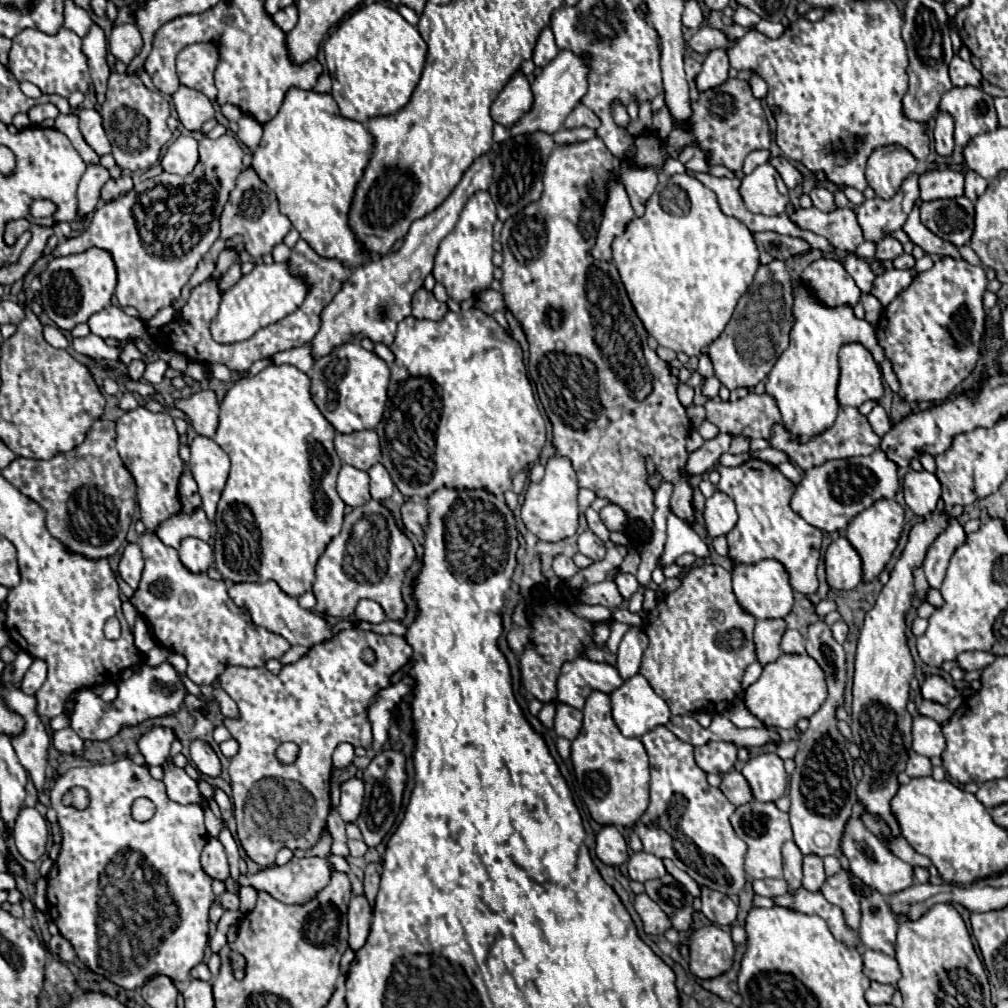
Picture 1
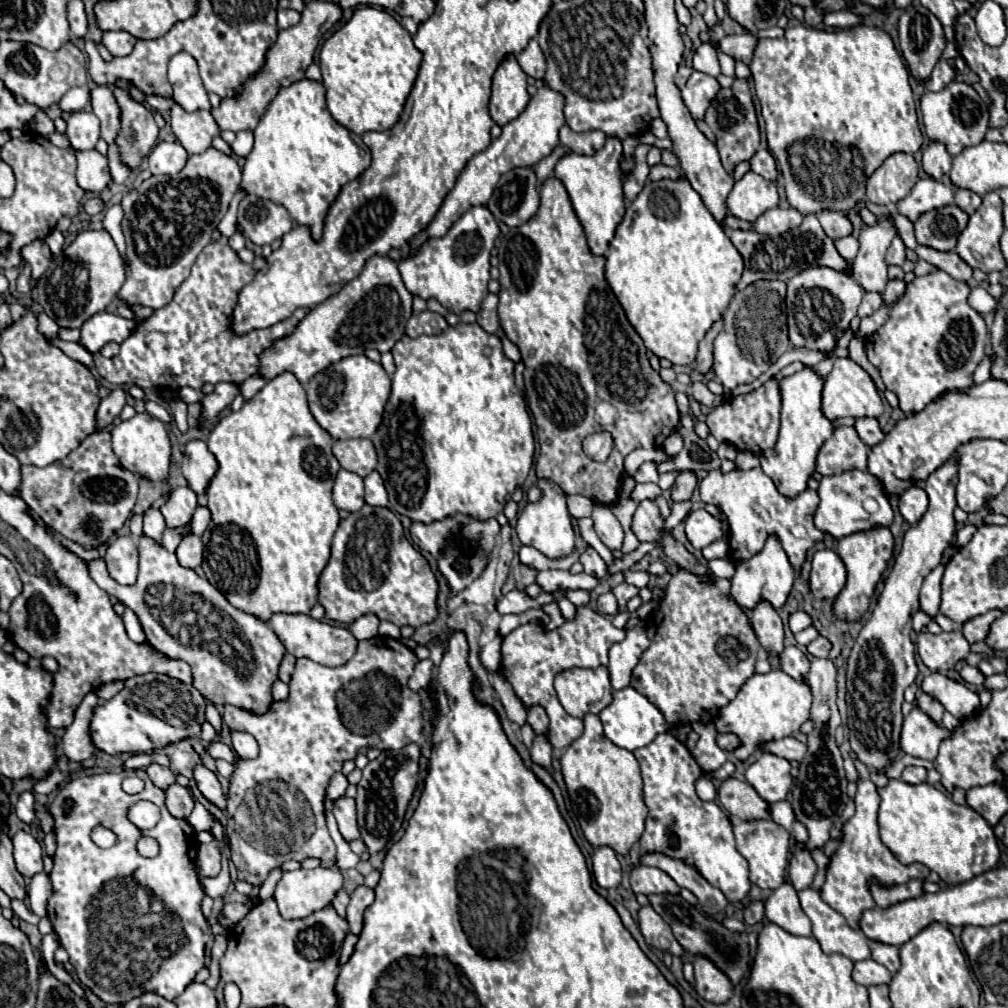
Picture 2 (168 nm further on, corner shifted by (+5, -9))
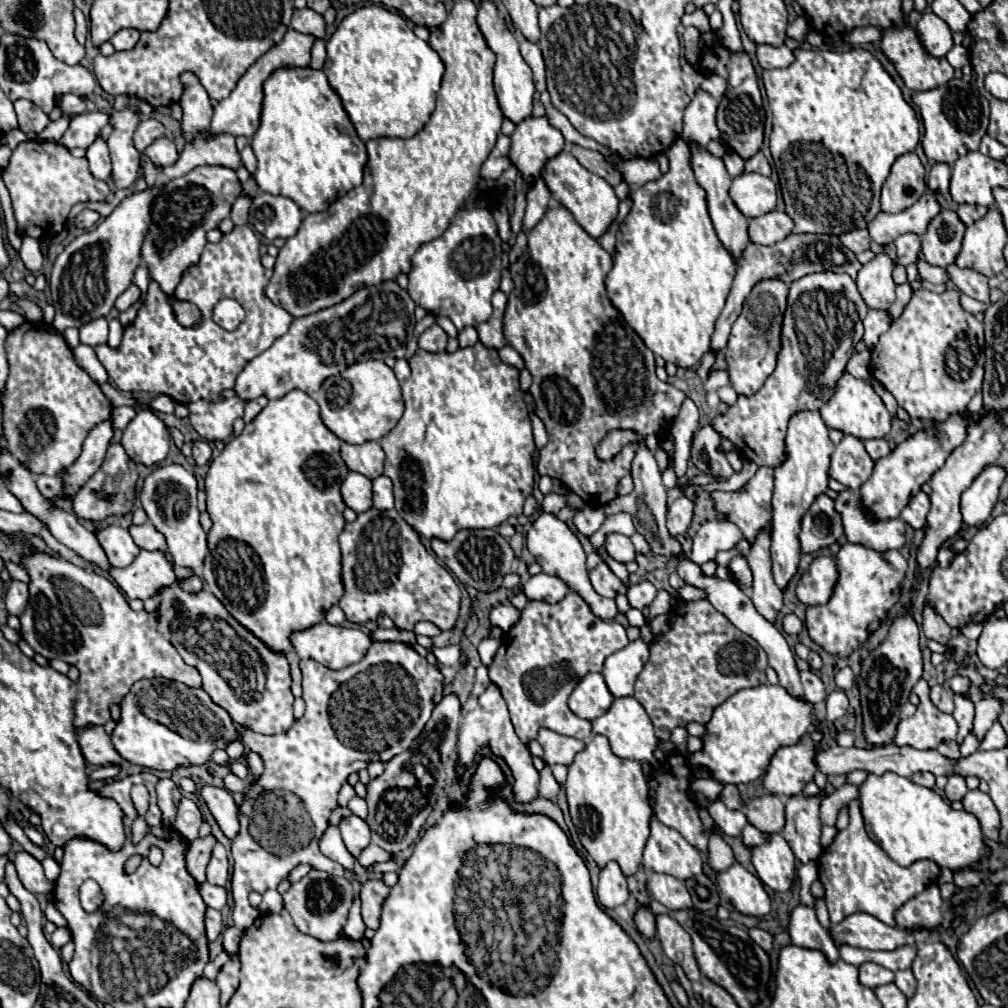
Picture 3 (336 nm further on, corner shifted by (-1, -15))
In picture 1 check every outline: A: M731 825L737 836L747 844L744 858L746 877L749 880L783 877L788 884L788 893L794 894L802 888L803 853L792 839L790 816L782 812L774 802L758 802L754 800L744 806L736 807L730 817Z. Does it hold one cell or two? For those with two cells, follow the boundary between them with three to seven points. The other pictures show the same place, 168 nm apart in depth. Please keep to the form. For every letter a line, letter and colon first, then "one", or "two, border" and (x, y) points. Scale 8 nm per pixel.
A: two, border (791, 839), (781, 847), (782, 876)

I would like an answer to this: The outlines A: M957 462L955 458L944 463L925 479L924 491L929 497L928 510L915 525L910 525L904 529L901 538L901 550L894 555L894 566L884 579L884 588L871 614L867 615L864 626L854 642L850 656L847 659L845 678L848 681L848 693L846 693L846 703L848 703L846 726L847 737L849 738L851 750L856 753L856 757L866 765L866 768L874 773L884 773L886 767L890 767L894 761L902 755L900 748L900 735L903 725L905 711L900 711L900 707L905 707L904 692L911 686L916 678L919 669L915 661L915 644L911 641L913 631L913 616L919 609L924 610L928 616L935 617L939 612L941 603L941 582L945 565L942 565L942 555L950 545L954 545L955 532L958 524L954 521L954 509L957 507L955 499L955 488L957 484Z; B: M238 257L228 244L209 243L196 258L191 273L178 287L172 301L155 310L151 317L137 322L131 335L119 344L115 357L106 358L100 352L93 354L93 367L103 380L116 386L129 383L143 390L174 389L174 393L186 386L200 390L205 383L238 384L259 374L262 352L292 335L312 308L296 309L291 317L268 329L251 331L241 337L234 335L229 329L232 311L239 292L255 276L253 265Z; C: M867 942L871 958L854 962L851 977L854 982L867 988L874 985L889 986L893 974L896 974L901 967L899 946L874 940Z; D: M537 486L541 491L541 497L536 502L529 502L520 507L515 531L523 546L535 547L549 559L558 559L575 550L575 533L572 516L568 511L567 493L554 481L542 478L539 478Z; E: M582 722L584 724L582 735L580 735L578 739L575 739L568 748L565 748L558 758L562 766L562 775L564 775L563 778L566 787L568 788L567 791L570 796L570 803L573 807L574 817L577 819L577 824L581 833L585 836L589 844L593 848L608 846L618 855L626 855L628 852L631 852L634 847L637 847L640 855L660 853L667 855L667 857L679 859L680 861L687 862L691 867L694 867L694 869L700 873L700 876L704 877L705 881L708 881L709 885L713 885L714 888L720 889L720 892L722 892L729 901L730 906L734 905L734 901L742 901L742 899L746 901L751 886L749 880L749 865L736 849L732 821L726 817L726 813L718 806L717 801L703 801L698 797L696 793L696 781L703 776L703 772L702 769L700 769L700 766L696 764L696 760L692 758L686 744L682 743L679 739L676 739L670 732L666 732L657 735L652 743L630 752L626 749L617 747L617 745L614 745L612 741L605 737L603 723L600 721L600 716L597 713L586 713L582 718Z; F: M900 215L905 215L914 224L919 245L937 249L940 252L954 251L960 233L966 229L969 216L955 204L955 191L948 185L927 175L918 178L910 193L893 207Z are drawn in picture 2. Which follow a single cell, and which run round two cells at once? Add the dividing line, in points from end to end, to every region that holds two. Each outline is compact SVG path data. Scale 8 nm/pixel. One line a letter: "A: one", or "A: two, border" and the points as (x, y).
A: two, border (941, 564), (938, 564), (922, 581), (918, 594), (920, 608)
B: one
C: two, border (870, 958), (880, 962), (892, 974)
D: one
E: two, border (633, 752), (640, 767), (642, 795), (647, 809), (644, 828), (635, 844), (636, 846)
F: two, border (954, 204), (946, 204), (927, 210), (920, 214), (913, 222)

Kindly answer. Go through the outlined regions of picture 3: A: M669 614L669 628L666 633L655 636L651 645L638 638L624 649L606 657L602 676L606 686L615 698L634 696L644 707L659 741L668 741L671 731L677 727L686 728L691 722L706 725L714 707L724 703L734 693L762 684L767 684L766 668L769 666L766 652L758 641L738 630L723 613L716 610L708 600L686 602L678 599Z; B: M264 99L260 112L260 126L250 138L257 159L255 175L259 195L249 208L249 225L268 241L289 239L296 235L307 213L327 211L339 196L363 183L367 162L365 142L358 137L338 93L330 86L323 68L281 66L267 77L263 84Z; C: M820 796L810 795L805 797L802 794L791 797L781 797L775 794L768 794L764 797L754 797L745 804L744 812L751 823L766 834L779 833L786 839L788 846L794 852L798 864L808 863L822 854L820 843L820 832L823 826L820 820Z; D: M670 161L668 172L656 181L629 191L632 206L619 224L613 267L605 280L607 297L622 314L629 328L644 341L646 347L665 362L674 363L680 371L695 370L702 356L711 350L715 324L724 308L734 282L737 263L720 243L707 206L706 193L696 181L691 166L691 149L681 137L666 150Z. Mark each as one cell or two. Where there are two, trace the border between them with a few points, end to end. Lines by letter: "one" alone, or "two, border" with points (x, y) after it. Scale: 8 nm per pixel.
A: two, border (649, 646), (647, 661), (634, 681), (633, 695)
B: two, border (260, 191), (287, 196), (305, 213)
C: two, border (784, 797), (784, 825), (780, 831), (781, 833)
D: one

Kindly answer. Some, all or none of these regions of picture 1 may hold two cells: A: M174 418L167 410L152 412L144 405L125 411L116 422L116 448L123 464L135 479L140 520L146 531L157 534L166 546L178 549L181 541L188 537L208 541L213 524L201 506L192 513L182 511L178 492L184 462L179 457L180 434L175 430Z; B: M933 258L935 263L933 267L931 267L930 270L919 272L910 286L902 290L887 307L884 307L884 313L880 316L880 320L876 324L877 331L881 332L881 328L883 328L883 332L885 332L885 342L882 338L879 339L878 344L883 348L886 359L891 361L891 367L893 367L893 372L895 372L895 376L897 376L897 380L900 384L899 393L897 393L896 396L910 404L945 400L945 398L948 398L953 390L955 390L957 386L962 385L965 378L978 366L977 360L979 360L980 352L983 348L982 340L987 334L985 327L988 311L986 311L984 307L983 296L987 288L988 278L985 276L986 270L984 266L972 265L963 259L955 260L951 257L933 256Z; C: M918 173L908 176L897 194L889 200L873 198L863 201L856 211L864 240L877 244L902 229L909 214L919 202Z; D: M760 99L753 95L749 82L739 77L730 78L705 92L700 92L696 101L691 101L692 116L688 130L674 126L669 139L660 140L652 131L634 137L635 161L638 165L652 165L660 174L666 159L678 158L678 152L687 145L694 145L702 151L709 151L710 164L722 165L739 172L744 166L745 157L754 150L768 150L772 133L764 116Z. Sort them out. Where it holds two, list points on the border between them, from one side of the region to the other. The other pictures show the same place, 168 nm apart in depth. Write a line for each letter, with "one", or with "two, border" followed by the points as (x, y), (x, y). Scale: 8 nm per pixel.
A: two, border (182, 511), (170, 515), (156, 528), (155, 532)
B: one
C: one
D: one

